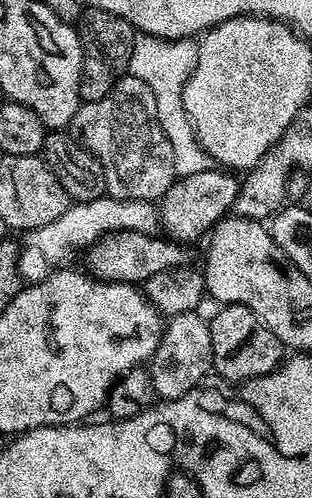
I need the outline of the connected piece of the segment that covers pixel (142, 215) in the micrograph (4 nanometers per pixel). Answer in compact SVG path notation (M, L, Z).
M106 196L88 202L68 205L67 211L53 224L45 224L36 230L28 230L22 235L19 251L19 270L24 283L39 282L47 277L49 268L63 268L77 250L94 247L100 240L114 231L132 230L133 232L154 235L160 229L159 212L155 202L141 200L117 200Z

